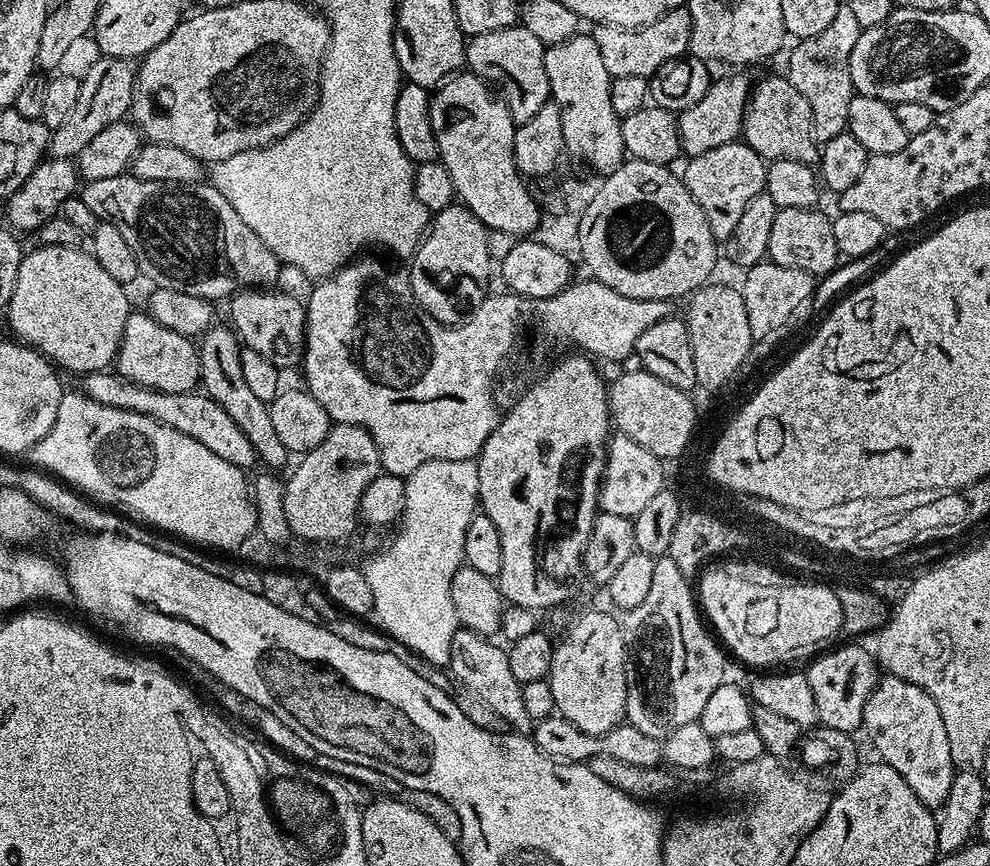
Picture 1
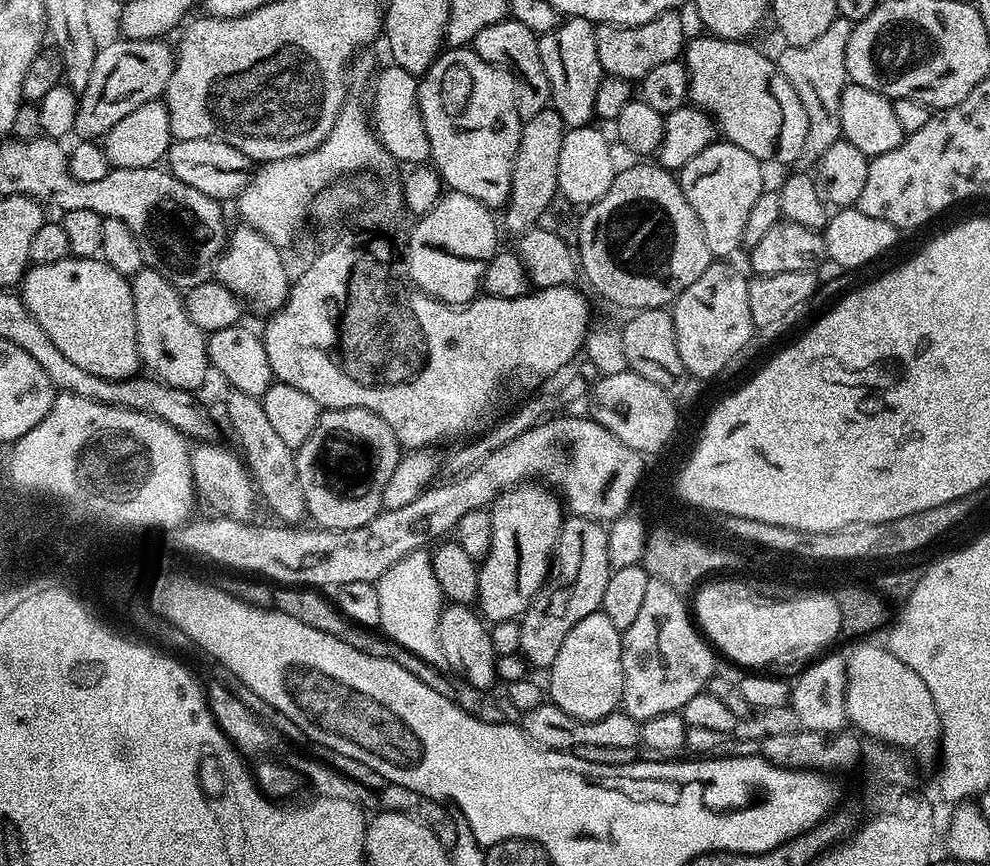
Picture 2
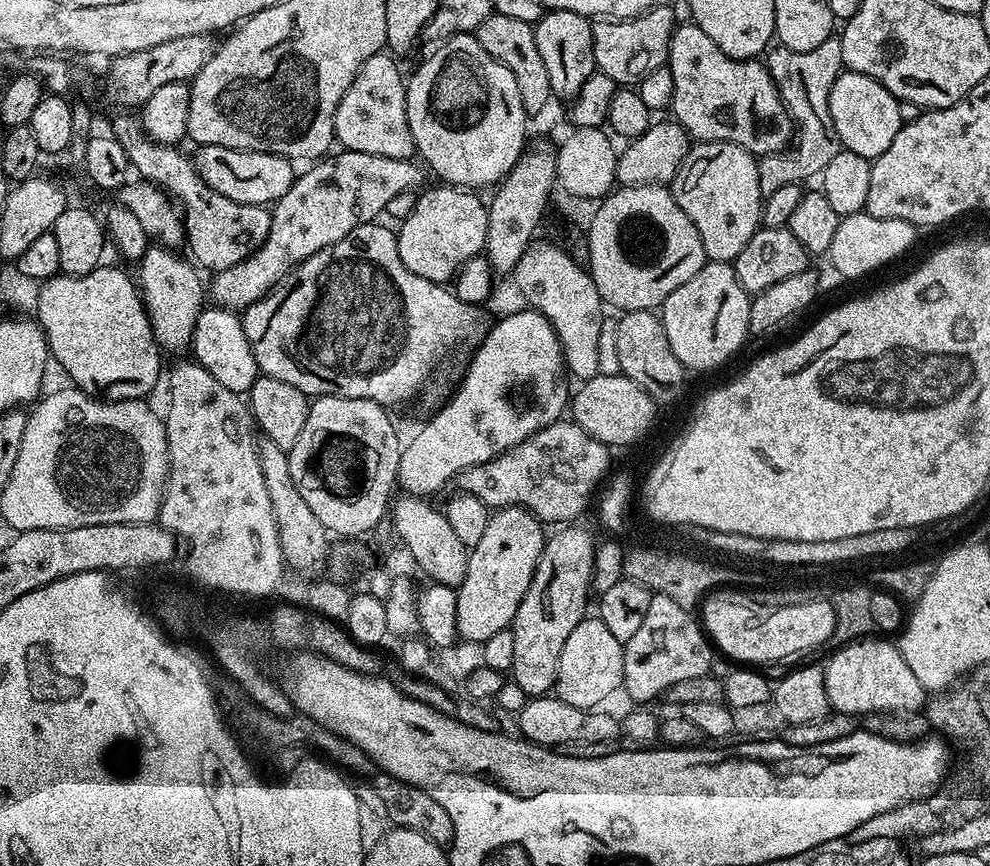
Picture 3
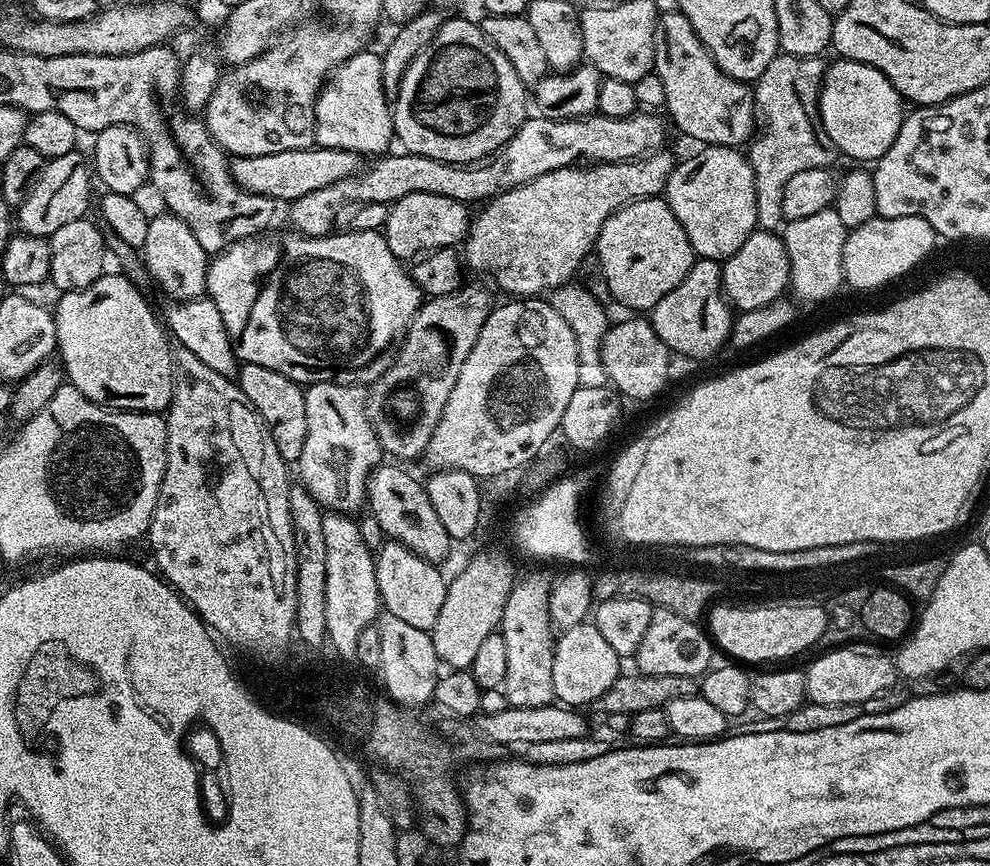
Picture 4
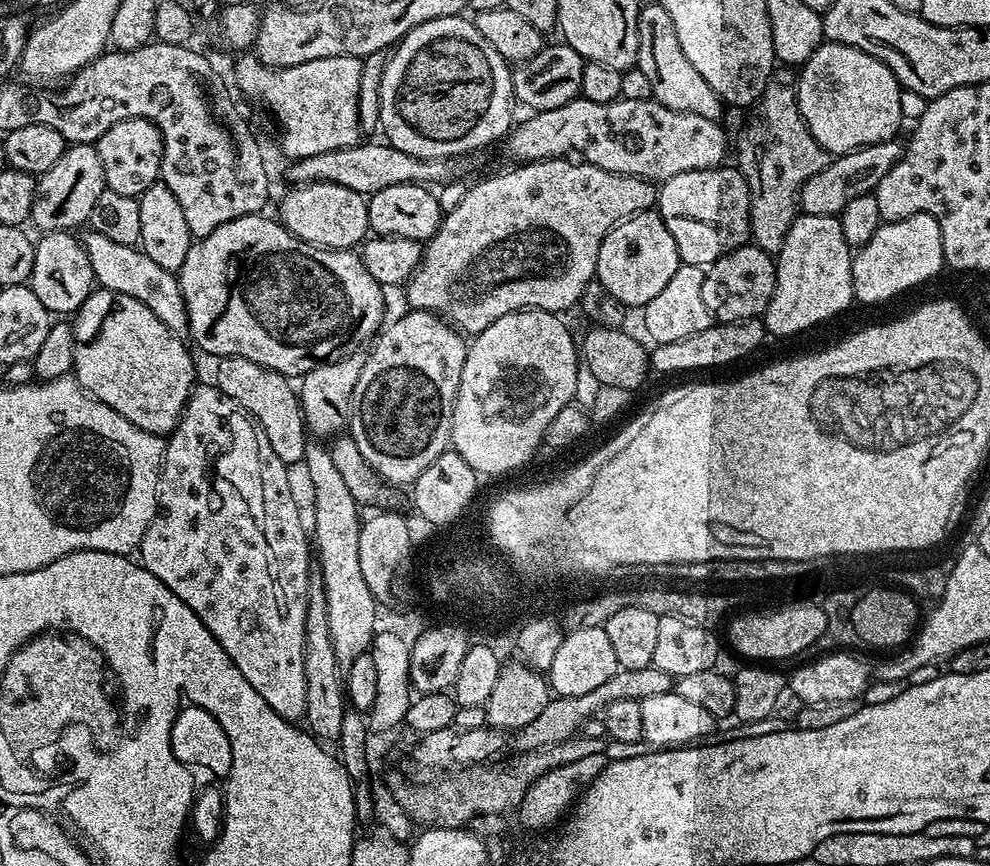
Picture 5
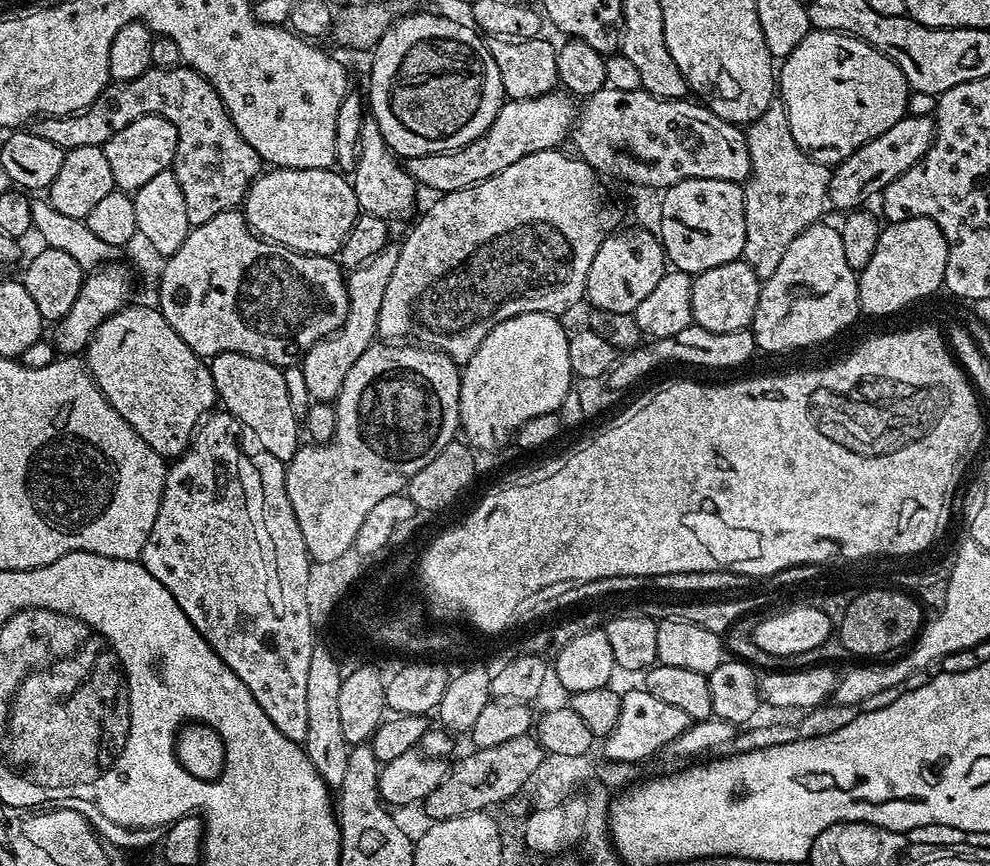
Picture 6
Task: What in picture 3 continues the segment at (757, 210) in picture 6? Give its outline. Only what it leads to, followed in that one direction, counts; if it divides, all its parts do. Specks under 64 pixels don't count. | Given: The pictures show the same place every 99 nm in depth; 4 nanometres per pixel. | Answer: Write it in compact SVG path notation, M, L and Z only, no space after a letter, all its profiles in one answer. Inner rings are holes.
M839 39L827 40L822 42L822 46L814 46L814 50L801 52L776 46L767 53L767 56L766 67L782 98L784 109L788 111L794 125L794 143L787 150L777 152L776 155L759 157L758 182L761 197L774 194L774 190L782 186L805 182L804 180L810 179L811 176L819 177L826 170L826 166L830 166L834 154L842 151L828 105L830 90L844 68Z

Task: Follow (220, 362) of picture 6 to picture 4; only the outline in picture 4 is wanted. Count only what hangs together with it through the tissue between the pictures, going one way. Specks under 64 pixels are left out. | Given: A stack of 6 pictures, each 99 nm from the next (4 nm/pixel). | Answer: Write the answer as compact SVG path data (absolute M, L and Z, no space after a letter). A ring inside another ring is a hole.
M241 363L238 368L238 383L242 394L252 403L253 410L264 419L274 442L280 451L280 457L286 462L299 461L302 446L306 442L306 398L304 388L290 378L270 370L266 366L254 366Z

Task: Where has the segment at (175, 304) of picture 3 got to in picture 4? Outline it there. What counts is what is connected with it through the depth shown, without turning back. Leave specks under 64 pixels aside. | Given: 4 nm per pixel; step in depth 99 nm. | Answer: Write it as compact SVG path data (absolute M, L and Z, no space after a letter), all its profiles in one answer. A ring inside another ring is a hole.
M171 214L153 215L148 222L146 242L142 249L144 264L156 284L176 302L194 300L205 295L208 286L209 253L198 246L198 238L190 234L190 226Z

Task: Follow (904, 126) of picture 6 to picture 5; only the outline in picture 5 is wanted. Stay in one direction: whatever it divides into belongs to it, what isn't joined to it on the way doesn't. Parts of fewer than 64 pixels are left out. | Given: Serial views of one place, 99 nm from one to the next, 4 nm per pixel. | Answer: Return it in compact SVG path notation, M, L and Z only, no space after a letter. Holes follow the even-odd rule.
M893 138L865 148L856 148L852 152L845 152L829 159L826 170L818 170L818 174L814 174L814 178L810 178L802 186L799 211L805 216L839 216L850 198L867 192L875 193L878 182L882 182L882 178L886 178L886 174L900 161L902 144L898 141L899 139Z

